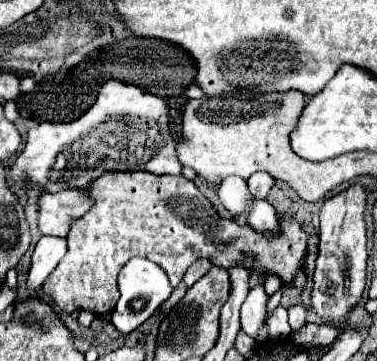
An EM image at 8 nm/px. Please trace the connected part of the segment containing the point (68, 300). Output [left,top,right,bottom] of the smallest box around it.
[43,171,307,317]

